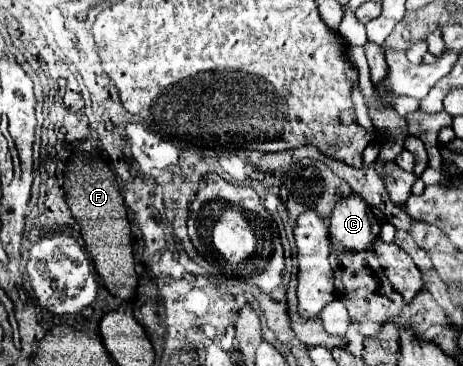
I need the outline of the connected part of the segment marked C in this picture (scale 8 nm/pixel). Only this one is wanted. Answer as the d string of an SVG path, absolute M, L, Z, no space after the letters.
M351 194L335 204L329 220L329 232L333 246L343 244L345 248L361 252L367 250L369 244L379 236L381 224L371 212L367 200Z

